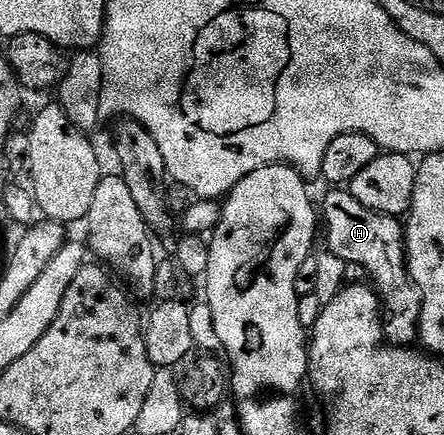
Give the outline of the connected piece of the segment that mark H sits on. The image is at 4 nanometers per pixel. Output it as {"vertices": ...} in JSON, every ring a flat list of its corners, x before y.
{"vertices":[[332,190,322,204,322,240,340,260,361,268,374,285,382,305,384,339,391,347,415,345,420,326,420,293,408,273,408,255,404,252,404,230,395,216,383,216,358,202,351,191]]}

